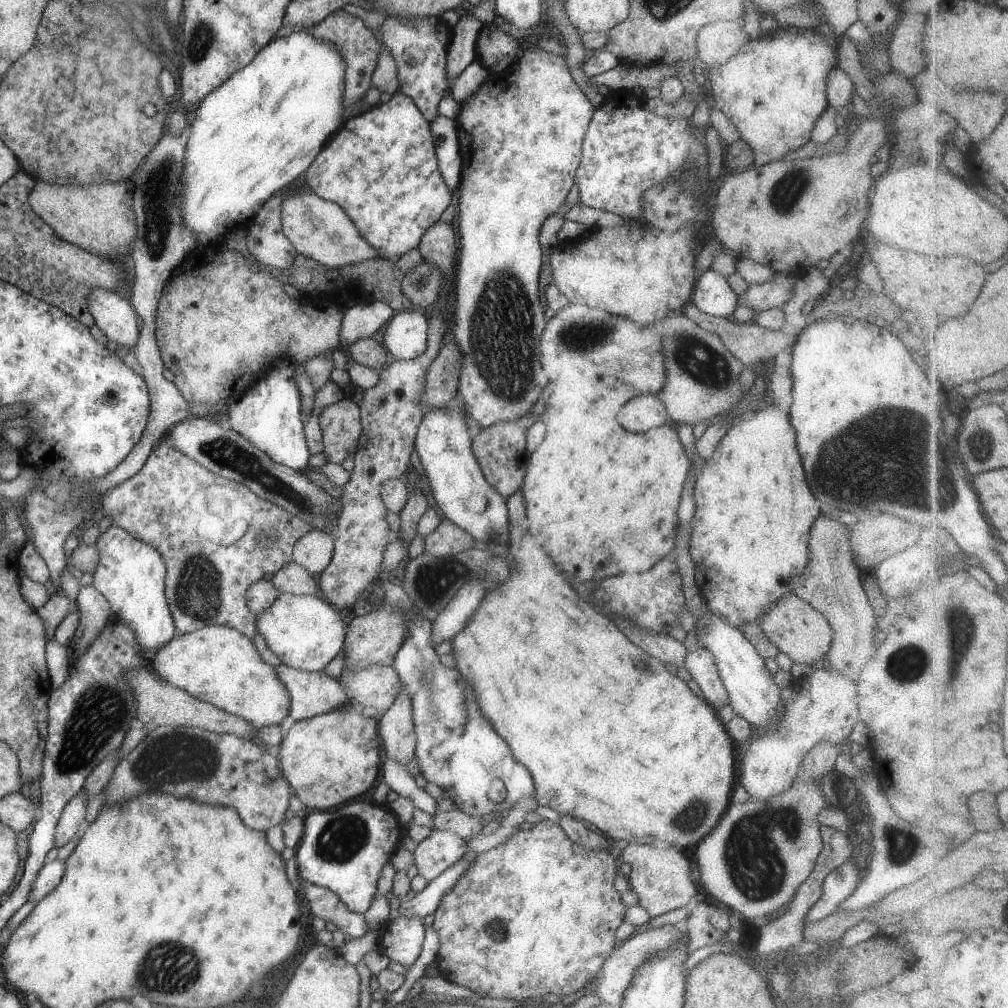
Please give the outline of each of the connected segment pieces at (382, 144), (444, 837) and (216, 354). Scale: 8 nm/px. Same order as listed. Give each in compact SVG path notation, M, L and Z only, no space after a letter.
M399 90L385 104L379 103L346 121L320 148L314 162L303 173L312 193L340 206L362 238L389 259L406 255L418 247L428 228L438 222L451 204L451 192L438 166L430 126L416 104Z
M432 829L432 834L424 838L413 854L418 875L427 881L438 878L442 872L456 864L469 852L466 840L452 832Z
M210 245L203 247L196 247L195 251L188 255L188 258L184 260L184 264L181 264L175 274L172 276L172 280L165 284L164 292L158 300L157 308L157 328L156 339L158 342L158 348L162 354L162 360L164 360L165 368L172 370L174 376L174 384L178 388L181 396L189 402L201 402L202 404L216 404L220 400L224 400L224 404L232 405L236 400L240 399L240 396L244 394L262 374L266 374L272 366L272 362L280 356L290 356L294 360L298 360L301 364L306 364L312 358L319 357L328 350L337 349L341 346L340 342L340 330L341 323L344 318L344 312L340 310L340 304L333 304L322 298L309 299L309 303L305 303L303 299L295 300L290 298L286 292L284 292L284 286L278 282L272 274L263 272L262 270L256 270L254 266L240 252L234 252L234 250L228 250L223 247Z

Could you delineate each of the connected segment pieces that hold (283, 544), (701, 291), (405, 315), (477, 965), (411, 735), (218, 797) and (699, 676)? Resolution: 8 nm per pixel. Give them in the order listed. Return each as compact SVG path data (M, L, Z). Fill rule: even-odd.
M165 438L155 446L137 474L106 492L99 503L112 526L154 546L162 554L167 570L165 596L175 628L181 635L206 626L223 625L252 639L257 632L257 618L248 610L246 592L266 574L274 574L292 562L296 542L312 530L308 522L260 498L244 484L213 474L182 452L176 452L172 442Z
M708 269L699 275L694 282L694 288L692 288L692 294L690 294L690 301L705 314L714 317L731 318L738 305L738 295L729 286L726 277Z
M416 308L401 311L390 320L382 344L394 359L415 359L428 348L429 328L428 318Z
M550 820L536 822L530 830L519 830L510 834L508 840L500 842L485 852L476 854L472 864L464 870L461 878L452 888L448 890L438 908L433 913L433 928L440 936L440 950L437 955L437 967L440 976L449 983L456 983L472 992L480 992L483 996L490 998L522 998L530 1000L530 992L534 998L545 998L558 1000L561 996L578 993L581 989L586 989L587 985L597 978L602 964L606 962L608 954L618 946L616 931L625 922L627 907L622 903L621 894L616 891L614 882L618 874L616 868L616 853L607 848L583 848L575 844L568 838L566 832Z
M400 682L398 697L394 705L390 706L390 709L380 718L377 729L384 742L386 755L406 767L415 756L417 739L412 698L406 692L404 682Z
M160 726L118 762L104 788L101 808L119 807L148 792L190 796L196 802L236 810L251 830L267 831L282 824L286 811L295 802L282 776L280 762L264 746L234 734L217 734L188 726Z
M701 647L696 652L690 652L684 660L684 668L698 684L709 705L718 710L729 702L728 692L719 676L718 668L706 648Z

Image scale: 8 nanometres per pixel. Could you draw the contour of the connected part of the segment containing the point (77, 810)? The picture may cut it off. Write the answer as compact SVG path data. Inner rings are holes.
M84 788L68 802L56 826L56 844L54 844L56 849L60 849L74 839L75 835L81 833L85 826L88 802L90 802L90 796L84 792Z

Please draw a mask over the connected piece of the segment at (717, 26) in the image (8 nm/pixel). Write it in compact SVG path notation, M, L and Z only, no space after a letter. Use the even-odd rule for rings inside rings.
M717 21L700 28L696 40L697 61L701 68L724 64L740 49L742 44L751 40L744 32L741 21Z

